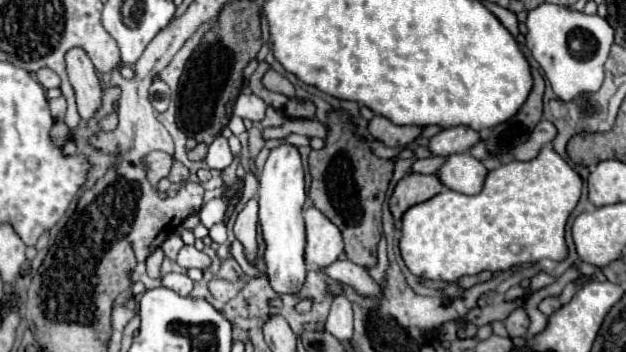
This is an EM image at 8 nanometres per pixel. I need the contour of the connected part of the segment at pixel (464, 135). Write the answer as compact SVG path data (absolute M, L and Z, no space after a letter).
M458 125L458 127L442 129L440 133L436 133L430 139L428 149L430 149L432 155L448 157L452 153L466 153L478 141L480 141L480 135L474 129L464 127L464 125Z

